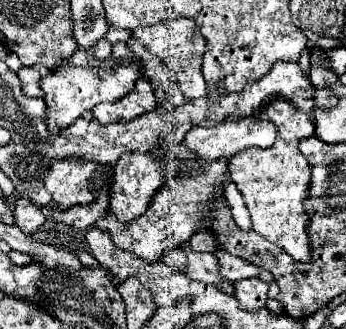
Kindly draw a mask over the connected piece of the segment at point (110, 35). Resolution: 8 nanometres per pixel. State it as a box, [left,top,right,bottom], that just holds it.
[106,27,131,45]

